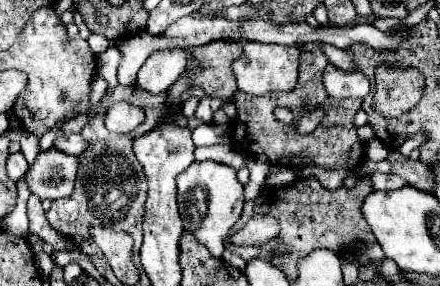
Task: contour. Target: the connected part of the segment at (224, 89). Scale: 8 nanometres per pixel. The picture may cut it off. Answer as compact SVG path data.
M214 42L202 48L190 50L192 58L200 62L200 70L196 70L196 78L192 78L192 86L198 86L206 92L206 96L228 100L236 90L236 78L232 74L234 58L240 58L242 44L240 42Z

